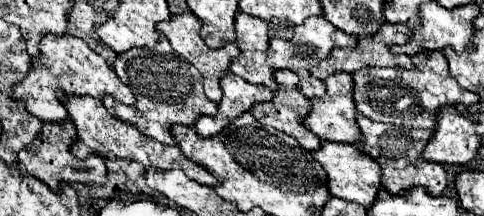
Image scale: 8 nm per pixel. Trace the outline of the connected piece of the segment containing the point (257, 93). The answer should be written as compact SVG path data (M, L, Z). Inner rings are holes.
M227 71L221 77L219 85L221 85L223 97L219 101L217 115L215 117L199 117L193 125L195 133L199 133L201 137L211 137L211 135L223 131L229 123L233 123L239 117L239 113L249 111L255 103L273 99L271 89L267 89L263 85L247 83L241 77L233 75L231 71Z

